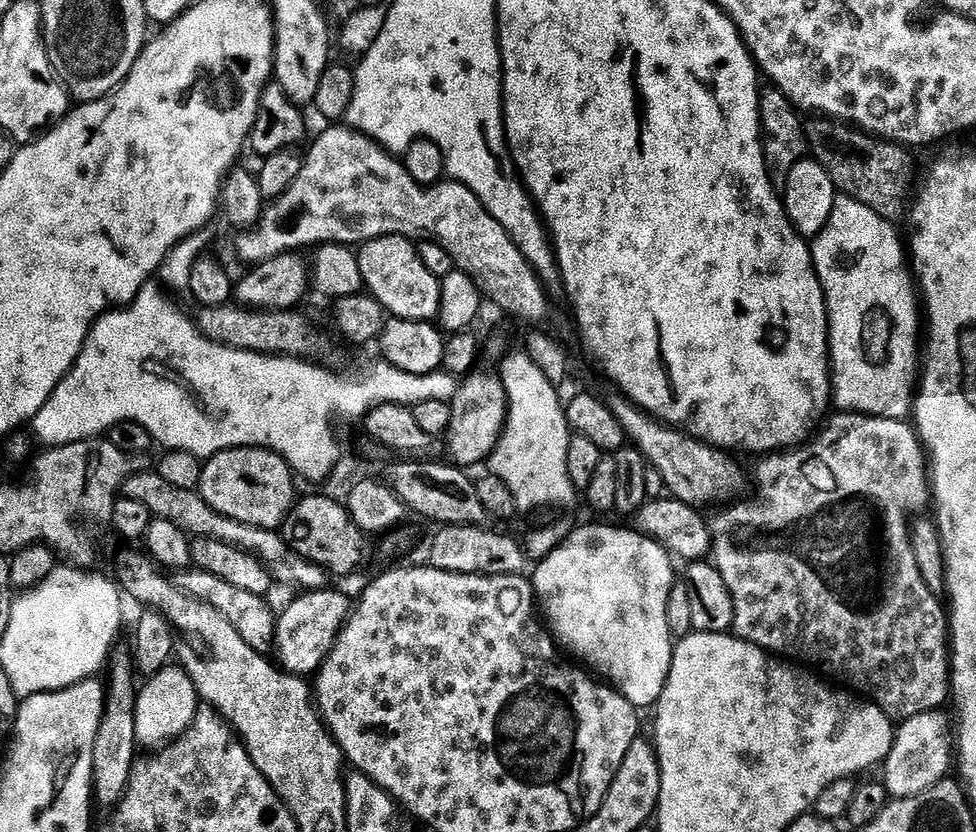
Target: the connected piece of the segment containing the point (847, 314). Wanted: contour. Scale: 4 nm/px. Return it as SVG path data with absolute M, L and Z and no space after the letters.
M837 195L834 210L830 214L830 222L811 241L812 261L824 291L824 304L828 308L828 335L830 337L830 364L834 369L832 376L832 400L841 413L854 412L862 415L881 416L886 419L907 421L914 412L914 397L918 387L918 369L922 364L922 300L918 295L918 285L906 255L906 244L900 241L895 232L893 221L884 220L869 206L845 195Z

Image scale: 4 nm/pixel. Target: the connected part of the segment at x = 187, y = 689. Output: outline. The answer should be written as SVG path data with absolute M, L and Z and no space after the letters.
M177 664L166 665L144 683L135 700L135 738L139 747L154 750L171 743L189 728L200 707L200 695L190 676Z

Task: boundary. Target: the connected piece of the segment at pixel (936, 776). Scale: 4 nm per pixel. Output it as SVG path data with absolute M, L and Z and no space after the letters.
M930 709L903 720L895 729L891 752L882 762L880 780L889 797L900 799L924 793L945 779L954 764L954 736L951 719L941 709Z

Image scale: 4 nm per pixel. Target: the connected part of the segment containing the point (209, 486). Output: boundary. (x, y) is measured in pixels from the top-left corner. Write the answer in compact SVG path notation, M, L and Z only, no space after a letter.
M267 446L228 448L216 456L207 457L201 470L198 491L215 511L238 522L276 530L284 519L289 519L298 500L292 476L294 472L288 461Z

